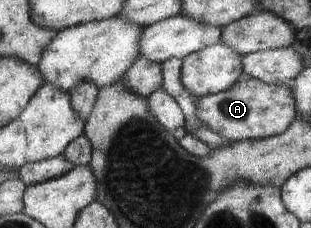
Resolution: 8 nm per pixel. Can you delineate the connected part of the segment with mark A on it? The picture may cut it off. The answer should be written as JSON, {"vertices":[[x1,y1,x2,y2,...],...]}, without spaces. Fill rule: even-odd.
{"vertices":[[242,74,227,90,198,97,195,102,195,116,205,128,215,132,228,143,261,140,282,133,293,122,295,100,287,83,268,85]]}

